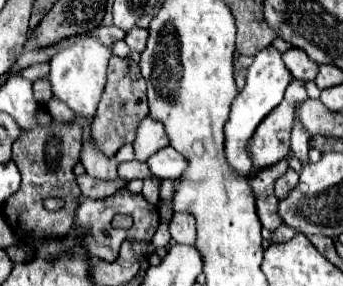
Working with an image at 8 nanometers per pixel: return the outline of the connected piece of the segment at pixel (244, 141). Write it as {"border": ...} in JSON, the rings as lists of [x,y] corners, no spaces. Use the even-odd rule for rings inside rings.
{"border":[[[265,47],[261,49],[251,67],[247,69],[247,81],[243,91],[235,97],[233,105],[231,105],[231,113],[229,113],[229,121],[225,123],[225,159],[229,163],[229,167],[243,175],[249,177],[253,171],[253,157],[249,151],[249,141],[257,129],[257,125],[283,101],[283,93],[287,89],[291,81],[291,73],[287,71],[281,53],[273,47]]]}

